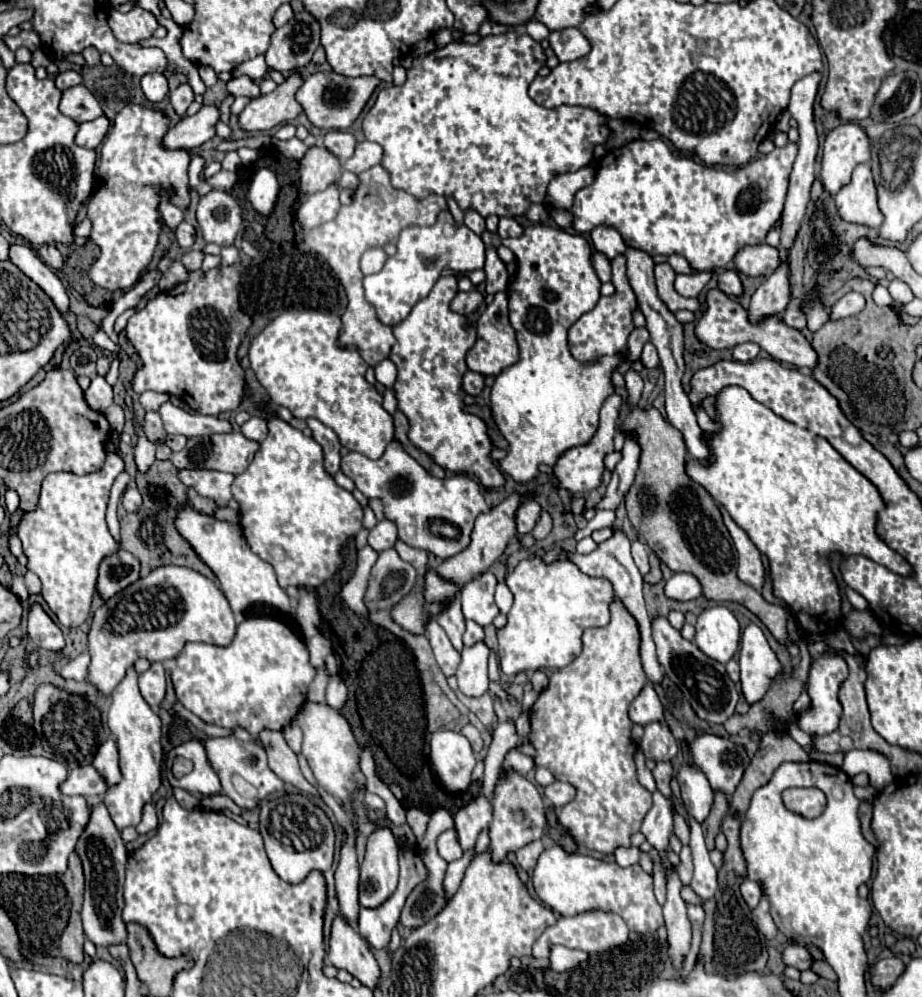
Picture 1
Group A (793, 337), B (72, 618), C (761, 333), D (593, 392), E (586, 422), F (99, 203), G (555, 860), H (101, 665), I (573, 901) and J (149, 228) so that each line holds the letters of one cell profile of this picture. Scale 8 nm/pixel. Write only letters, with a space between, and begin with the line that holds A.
A C
B
D E
F J
G I
H

